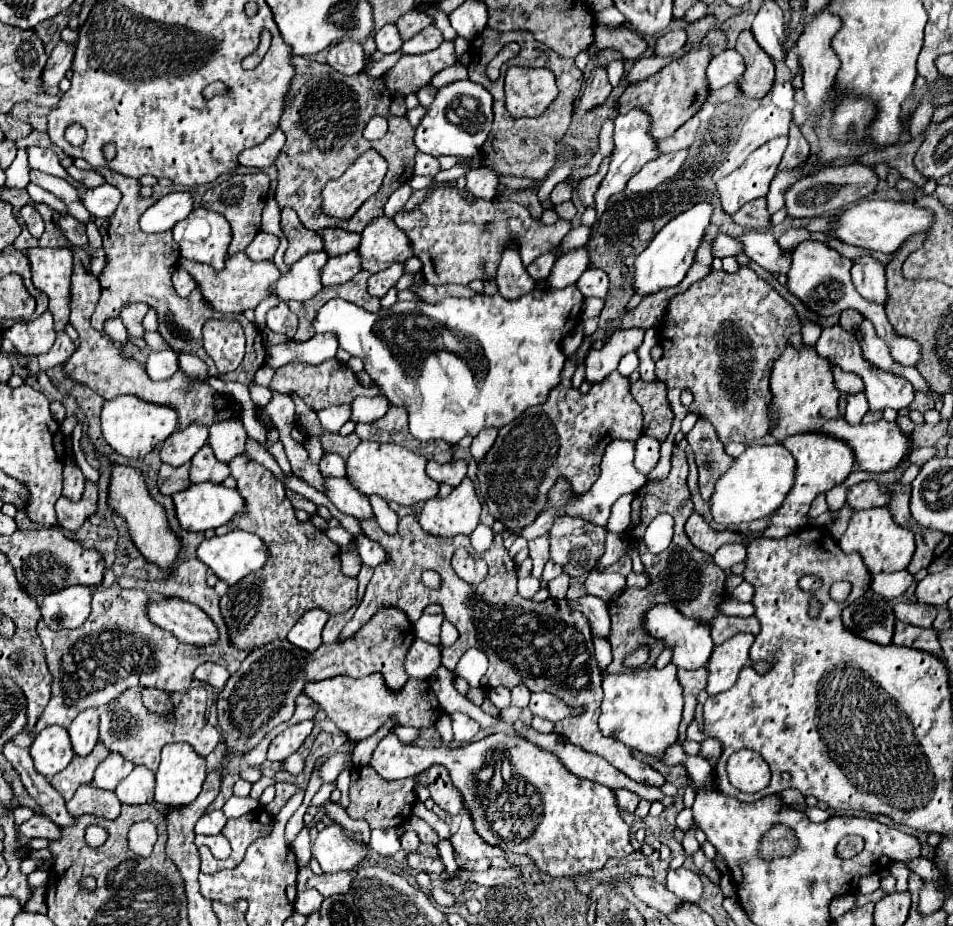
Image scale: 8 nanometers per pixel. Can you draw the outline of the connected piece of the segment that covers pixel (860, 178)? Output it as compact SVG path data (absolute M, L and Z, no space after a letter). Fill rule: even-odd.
M845 165L845 167L829 167L809 177L799 179L793 187L787 189L785 209L787 217L819 217L825 213L839 211L847 207L847 203L857 203L861 197L867 197L877 187L877 175L871 167L865 165Z

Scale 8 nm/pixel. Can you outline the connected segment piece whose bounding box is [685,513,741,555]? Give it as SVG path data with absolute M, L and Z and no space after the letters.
M693 513L685 523L685 533L689 541L707 555L713 555L725 543L741 543L741 537L733 531L715 531L711 529L705 519Z

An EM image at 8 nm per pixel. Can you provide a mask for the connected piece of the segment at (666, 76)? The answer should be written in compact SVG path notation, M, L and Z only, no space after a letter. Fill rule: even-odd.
M703 17L699 21L693 21L687 27L687 35L689 35L689 43L691 43L689 53L683 55L679 61L671 61L667 67L663 67L653 77L631 83L625 89L625 93L619 97L619 113L623 113L623 115L629 113L631 109L649 111L647 115L651 115L651 133L655 135L657 141L673 135L675 129L681 127L685 121L689 121L707 99L709 89L707 89L705 69L711 61L711 53L707 47L701 45L701 41L713 29L713 25L715 25L713 17Z

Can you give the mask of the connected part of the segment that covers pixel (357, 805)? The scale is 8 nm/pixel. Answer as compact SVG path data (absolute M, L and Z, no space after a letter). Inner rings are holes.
M353 767L351 769L351 805L347 809L347 815L351 819L365 819L371 829L389 829L403 825L413 805L417 803L415 797L415 779L401 779L401 781L385 781L377 771L371 771L371 767Z

